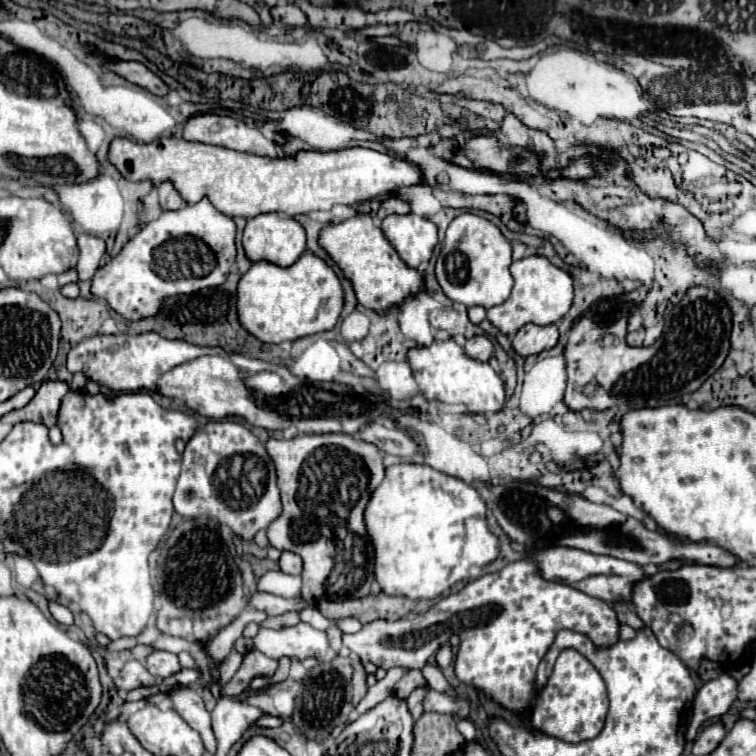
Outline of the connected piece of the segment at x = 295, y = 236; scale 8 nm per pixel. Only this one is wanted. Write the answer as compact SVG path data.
M260 214L256 218L252 218L246 228L244 228L244 236L242 236L242 246L246 250L246 258L250 262L258 262L258 260L268 260L276 266L292 266L306 250L306 234L302 230L302 226L284 214Z

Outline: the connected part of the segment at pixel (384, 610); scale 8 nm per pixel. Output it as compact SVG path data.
M370 594L366 598L356 598L350 602L320 602L318 610L328 620L358 618L362 624L374 620L400 620L412 610L412 600L404 596Z

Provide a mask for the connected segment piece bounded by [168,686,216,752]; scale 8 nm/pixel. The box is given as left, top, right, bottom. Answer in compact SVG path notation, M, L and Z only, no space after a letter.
M176 686L168 692L174 710L194 728L198 730L208 752L216 752L216 738L210 726L210 712L206 710L200 690L192 686Z

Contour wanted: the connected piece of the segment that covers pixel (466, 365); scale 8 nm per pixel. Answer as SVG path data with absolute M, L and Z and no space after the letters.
M452 338L446 342L434 340L428 348L414 348L408 352L408 362L418 382L420 392L428 400L438 400L442 404L464 404L470 414L488 414L500 412L504 408L504 382L492 370L488 362L472 360L464 354Z

